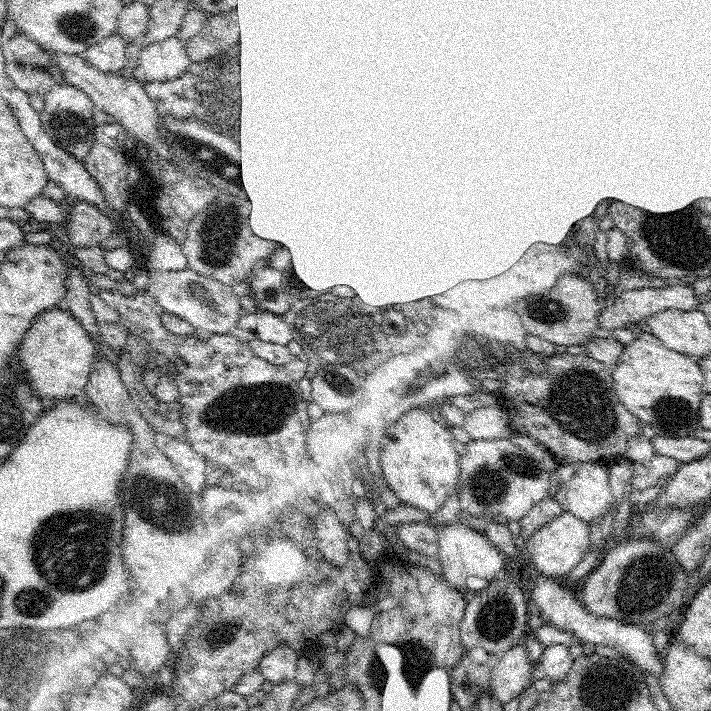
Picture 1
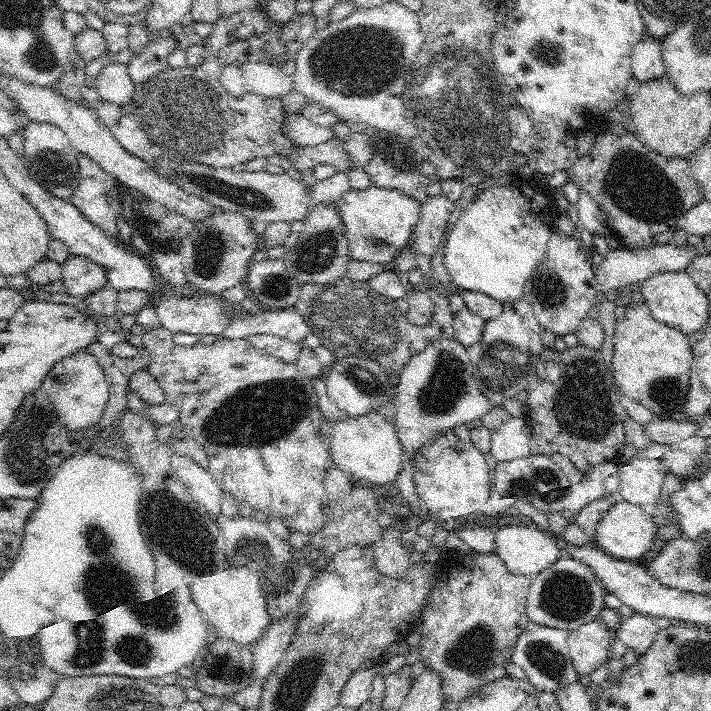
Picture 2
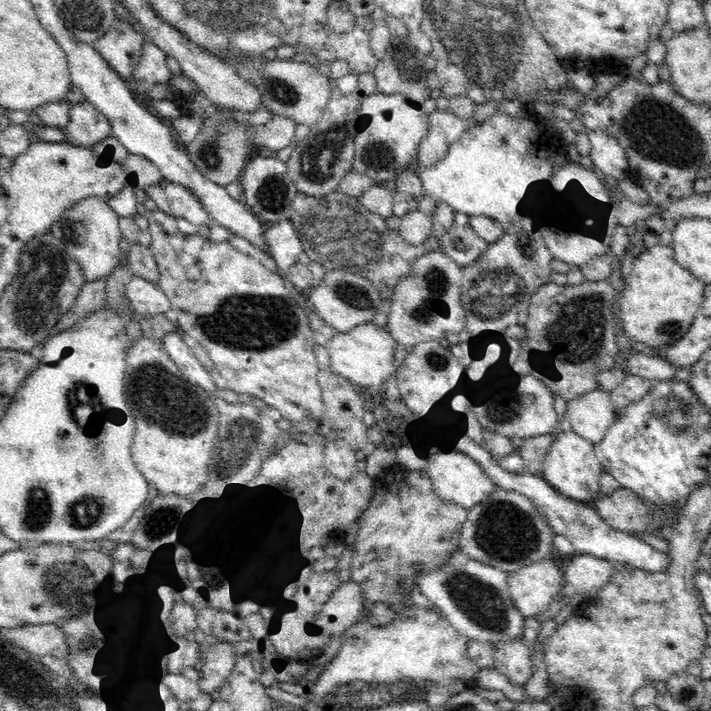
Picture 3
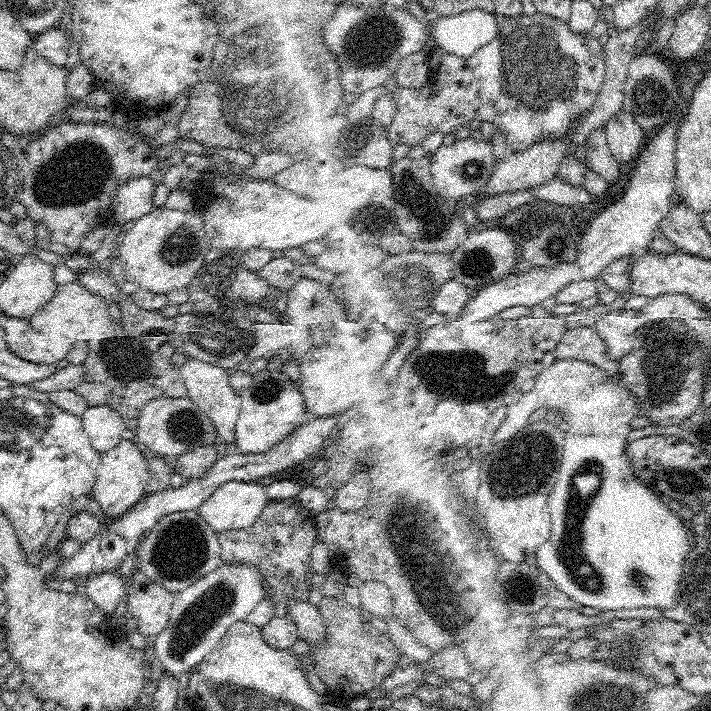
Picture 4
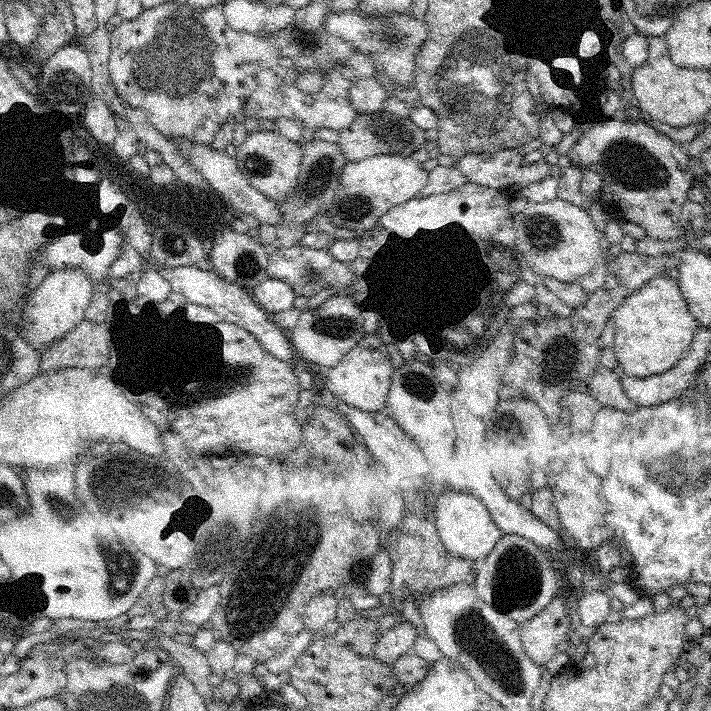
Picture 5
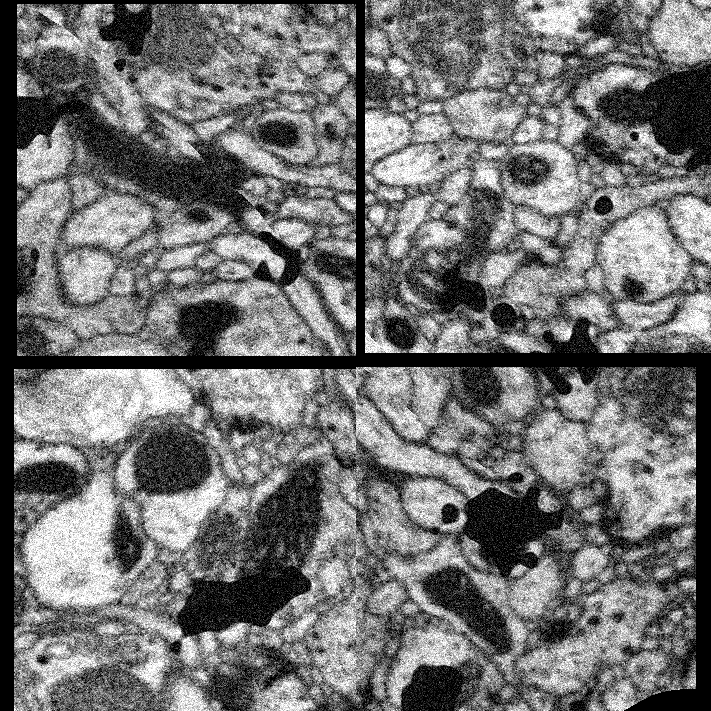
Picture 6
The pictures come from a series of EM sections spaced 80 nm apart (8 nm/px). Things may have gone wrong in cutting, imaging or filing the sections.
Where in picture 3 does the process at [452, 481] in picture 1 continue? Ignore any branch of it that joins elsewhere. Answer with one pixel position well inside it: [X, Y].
[432, 384]

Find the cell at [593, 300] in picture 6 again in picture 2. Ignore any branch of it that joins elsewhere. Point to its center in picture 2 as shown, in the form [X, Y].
[668, 432]

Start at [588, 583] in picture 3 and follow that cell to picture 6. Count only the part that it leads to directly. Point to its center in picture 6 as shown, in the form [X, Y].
[589, 563]

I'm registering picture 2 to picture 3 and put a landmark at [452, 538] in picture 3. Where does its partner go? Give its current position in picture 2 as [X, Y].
[518, 604]

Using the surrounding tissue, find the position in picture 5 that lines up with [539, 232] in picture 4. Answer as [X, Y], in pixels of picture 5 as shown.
[190, 223]

